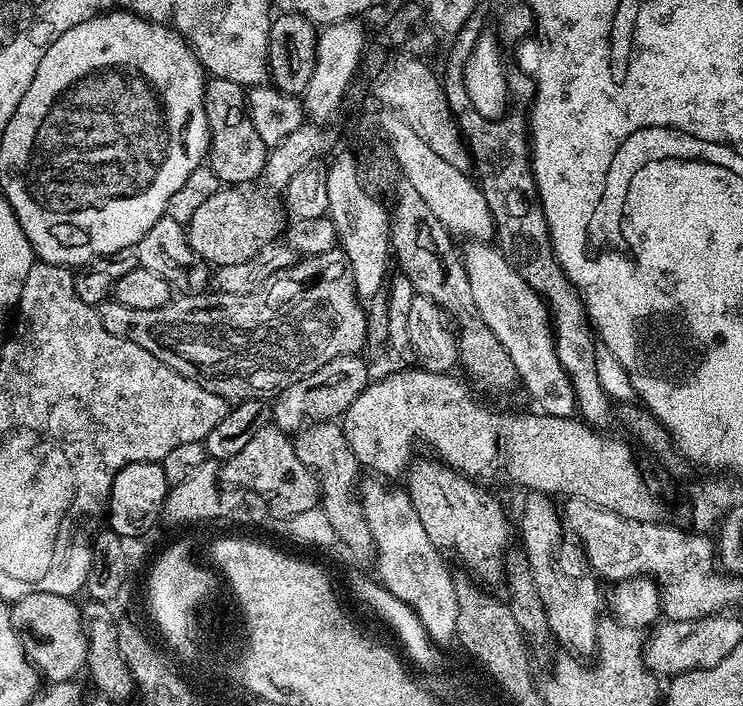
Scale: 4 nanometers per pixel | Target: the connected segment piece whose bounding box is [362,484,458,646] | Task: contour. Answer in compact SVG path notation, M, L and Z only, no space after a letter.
M368 484L362 492L364 517L372 531L375 575L384 588L400 599L421 620L433 643L447 646L453 643L458 622L457 585L440 562L438 549L422 528L418 514L407 491L388 493L380 484Z

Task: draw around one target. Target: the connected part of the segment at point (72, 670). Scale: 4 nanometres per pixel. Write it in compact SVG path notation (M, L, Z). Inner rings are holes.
M44 592L28 594L11 605L12 630L16 633L20 645L24 648L25 657L35 665L39 675L43 679L45 676L48 682L52 684L63 684L76 678L72 676L79 674L80 667L82 669L85 667L88 658L88 637L85 625L82 623L82 612L79 612L72 603L73 601L67 596Z

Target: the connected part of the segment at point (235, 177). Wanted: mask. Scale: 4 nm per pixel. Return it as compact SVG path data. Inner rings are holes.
M226 78L209 79L204 89L204 114L210 130L206 164L219 178L221 185L248 186L251 180L259 181L264 175L270 148L252 125L246 107L245 85Z

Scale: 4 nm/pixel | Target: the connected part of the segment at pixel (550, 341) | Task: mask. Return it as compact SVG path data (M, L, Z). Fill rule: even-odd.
M484 242L469 243L469 248L464 252L462 265L468 276L467 295L472 298L472 304L476 307L475 315L494 334L506 354L513 363L519 383L524 383L526 391L532 395L532 400L537 404L539 411L546 416L572 416L572 404L574 405L574 393L571 384L568 383L568 375L561 370L560 360L556 356L554 332L550 327L550 309L544 297L525 283L514 269L508 265L500 249L489 246Z

